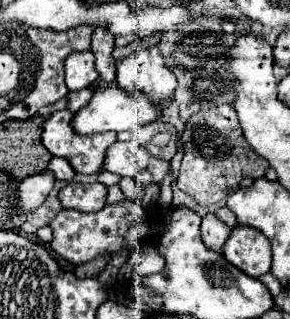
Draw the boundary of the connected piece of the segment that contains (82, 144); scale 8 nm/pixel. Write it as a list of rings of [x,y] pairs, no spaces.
[[[68,109],[56,111],[54,115],[50,115],[44,123],[44,133],[42,133],[42,145],[56,157],[64,157],[70,161],[70,165],[74,167],[74,171],[78,173],[98,173],[102,169],[104,163],[104,155],[108,151],[108,147],[116,141],[116,133],[114,131],[106,131],[100,135],[80,135],[74,133],[72,127],[74,121],[74,113]]]

